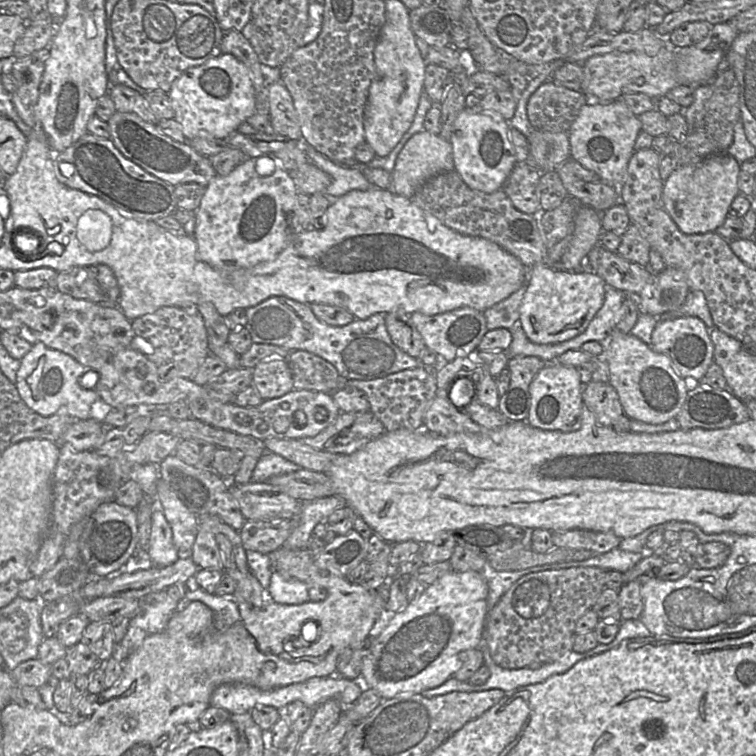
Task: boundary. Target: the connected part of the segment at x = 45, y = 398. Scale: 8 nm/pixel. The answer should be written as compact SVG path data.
M35 343L31 350L20 360L17 371L16 387L22 401L34 412L42 416L68 414L79 420L91 418L92 404L100 396L97 392L81 387L79 378L91 368L82 365L72 356L48 348L44 343Z

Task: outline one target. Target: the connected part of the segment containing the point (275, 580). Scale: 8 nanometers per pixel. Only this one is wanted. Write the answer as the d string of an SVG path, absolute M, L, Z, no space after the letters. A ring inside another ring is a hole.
M273 570L267 590L278 604L298 605L310 600L309 587L300 580L285 577Z

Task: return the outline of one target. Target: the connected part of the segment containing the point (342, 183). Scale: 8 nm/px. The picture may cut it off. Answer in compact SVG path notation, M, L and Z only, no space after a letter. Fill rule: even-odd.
M303 136L298 140L298 147L307 155L309 163L314 164L330 176L331 183L325 190L325 195L330 199L330 202L336 202L338 198L351 190L366 191L372 187L357 168L333 162L315 150Z

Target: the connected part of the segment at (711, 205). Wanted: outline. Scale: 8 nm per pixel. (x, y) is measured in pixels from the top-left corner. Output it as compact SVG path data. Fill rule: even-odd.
M728 153L711 155L696 164L680 165L664 181L662 200L667 213L685 234L715 232L728 216L730 205L739 194L740 164Z

